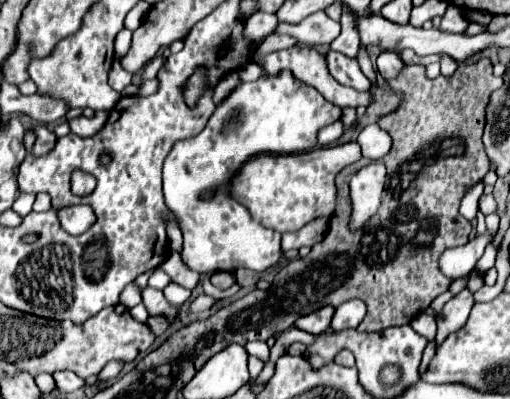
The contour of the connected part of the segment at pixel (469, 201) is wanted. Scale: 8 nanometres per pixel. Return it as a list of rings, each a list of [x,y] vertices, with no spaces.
[[[479,182],[477,186],[473,186],[473,188],[463,196],[461,208],[459,208],[461,216],[465,216],[467,220],[473,220],[473,218],[475,218],[475,214],[477,214],[477,202],[479,202],[481,194],[483,194],[483,182]]]

